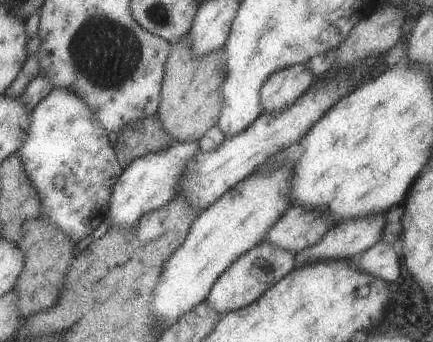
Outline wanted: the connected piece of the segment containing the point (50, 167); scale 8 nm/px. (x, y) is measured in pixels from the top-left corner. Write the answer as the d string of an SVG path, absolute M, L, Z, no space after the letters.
M52 90L34 107L29 137L19 148L25 171L41 198L41 216L52 226L61 228L74 242L92 234L107 216L112 187L124 169L108 139L107 130L95 117L85 100L74 90Z

